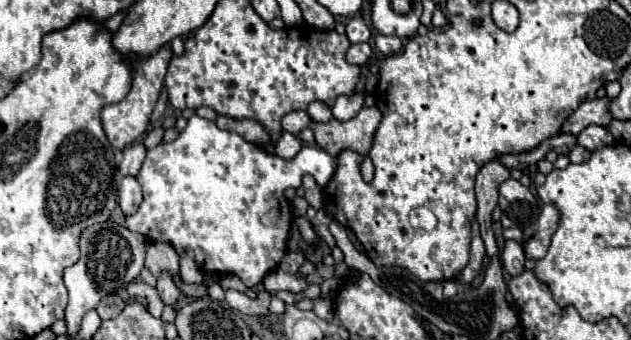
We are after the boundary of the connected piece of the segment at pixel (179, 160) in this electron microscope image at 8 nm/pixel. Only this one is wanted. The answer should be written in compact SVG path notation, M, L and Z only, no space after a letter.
M198 115L188 119L186 129L172 143L160 143L146 151L146 159L138 173L138 183L144 193L138 213L126 217L126 227L142 233L150 241L164 241L174 245L178 253L192 249L196 263L204 273L234 273L246 287L254 287L264 279L266 273L278 267L286 255L286 243L290 233L290 203L284 197L286 187L300 187L302 175L310 173L320 187L324 187L336 169L336 159L320 147L304 145L302 151L292 159L280 159L268 155L256 145L244 141L240 135L222 131L214 121Z

